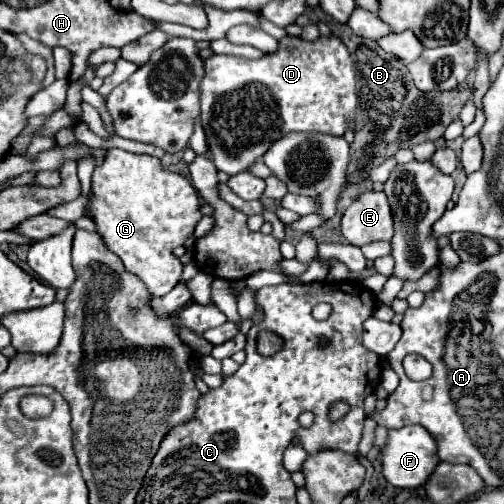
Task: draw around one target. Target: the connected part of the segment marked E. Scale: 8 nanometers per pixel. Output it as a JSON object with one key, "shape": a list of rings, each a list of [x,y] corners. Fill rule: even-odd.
{"shape":[[[382,191],[364,193],[346,209],[342,217],[342,235],[356,247],[374,241],[390,241],[392,211]]]}

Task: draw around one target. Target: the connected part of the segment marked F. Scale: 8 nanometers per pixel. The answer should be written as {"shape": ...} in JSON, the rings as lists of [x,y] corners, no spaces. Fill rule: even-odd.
{"shape":[[[408,425],[408,427],[388,431],[388,441],[380,455],[382,455],[384,479],[390,485],[400,487],[400,489],[414,489],[414,487],[424,485],[440,461],[436,457],[436,441],[432,441],[432,437],[428,435],[428,431],[422,425]]]}

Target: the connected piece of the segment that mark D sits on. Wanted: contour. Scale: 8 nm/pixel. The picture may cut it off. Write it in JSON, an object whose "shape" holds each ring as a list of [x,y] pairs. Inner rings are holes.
{"shape":[[[330,35],[320,37],[314,43],[308,43],[300,37],[284,37],[280,39],[280,47],[272,55],[262,55],[260,59],[242,59],[228,55],[214,55],[204,61],[206,77],[202,81],[202,97],[200,97],[200,123],[206,133],[210,161],[216,169],[238,175],[248,171],[256,161],[260,161],[266,151],[282,139],[286,133],[328,133],[328,135],[344,135],[348,121],[354,125],[356,113],[356,75],[352,67],[350,53],[346,45]]]}

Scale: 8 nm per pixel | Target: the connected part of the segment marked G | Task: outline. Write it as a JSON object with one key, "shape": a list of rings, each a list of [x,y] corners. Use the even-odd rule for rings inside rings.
{"shape":[[[110,149],[104,159],[104,165],[98,165],[94,169],[90,215],[98,227],[98,233],[104,237],[108,249],[122,259],[126,269],[146,283],[148,291],[154,297],[164,297],[180,281],[182,263],[178,257],[172,255],[172,249],[182,245],[186,237],[194,233],[198,221],[202,219],[198,207],[200,199],[190,181],[180,173],[166,171],[160,165],[160,159],[156,157],[136,155],[122,149]]]}

